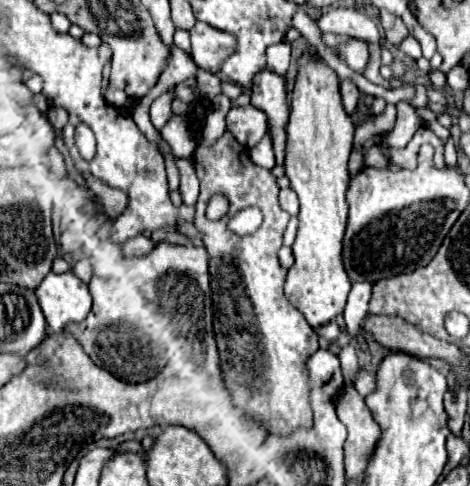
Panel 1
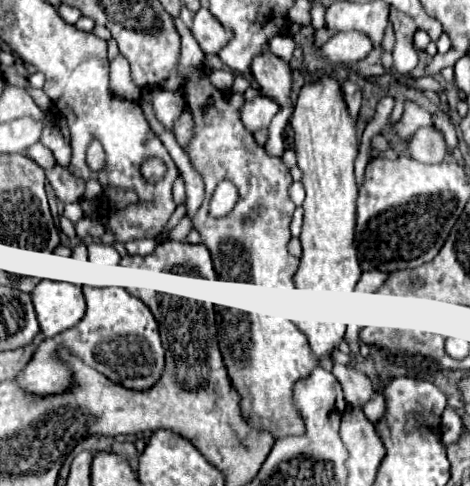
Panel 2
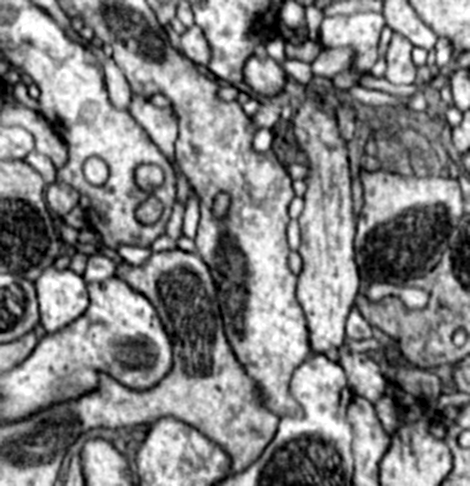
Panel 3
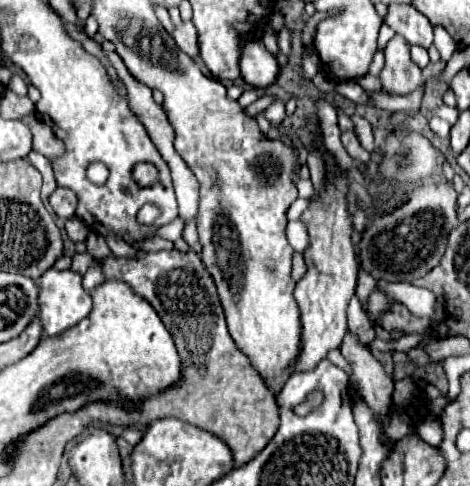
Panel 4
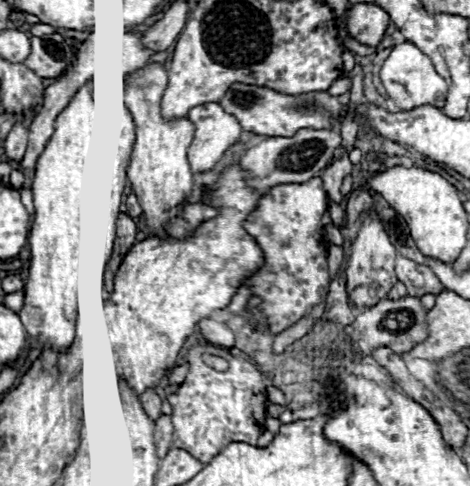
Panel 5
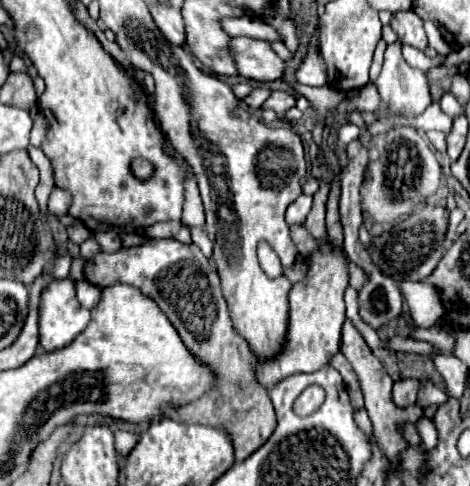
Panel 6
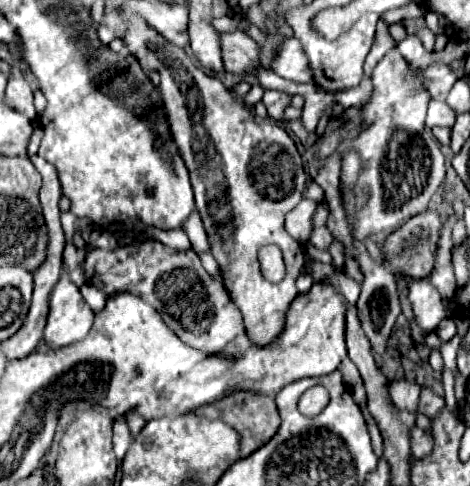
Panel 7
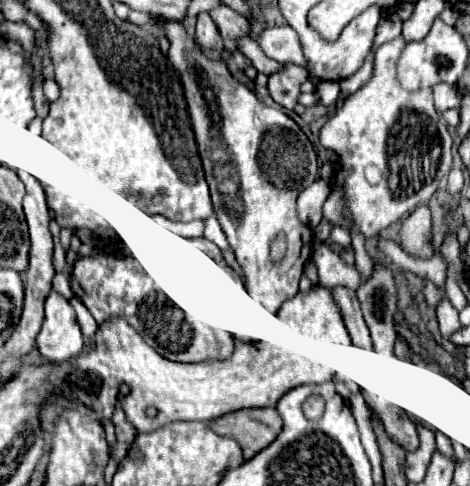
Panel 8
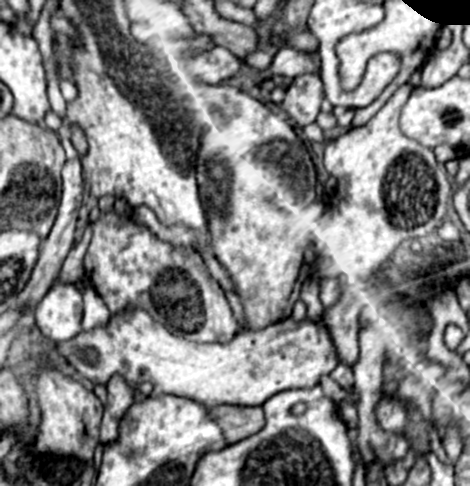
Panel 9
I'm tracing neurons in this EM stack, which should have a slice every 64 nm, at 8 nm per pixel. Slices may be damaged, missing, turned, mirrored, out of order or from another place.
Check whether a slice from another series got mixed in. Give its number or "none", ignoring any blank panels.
5

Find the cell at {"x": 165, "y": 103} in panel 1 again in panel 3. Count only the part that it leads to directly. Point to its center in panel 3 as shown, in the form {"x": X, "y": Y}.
{"x": 160, "y": 123}

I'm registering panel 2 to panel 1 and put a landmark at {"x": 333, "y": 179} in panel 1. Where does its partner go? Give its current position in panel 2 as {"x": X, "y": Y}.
{"x": 339, "y": 171}

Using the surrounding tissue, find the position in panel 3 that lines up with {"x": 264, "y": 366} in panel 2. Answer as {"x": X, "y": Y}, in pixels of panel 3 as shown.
{"x": 267, "y": 353}

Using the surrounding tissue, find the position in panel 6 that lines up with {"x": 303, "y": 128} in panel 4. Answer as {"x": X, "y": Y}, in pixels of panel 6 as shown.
{"x": 311, "y": 128}

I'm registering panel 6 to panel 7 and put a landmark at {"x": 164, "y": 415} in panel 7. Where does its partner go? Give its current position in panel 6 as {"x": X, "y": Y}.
{"x": 164, "y": 417}

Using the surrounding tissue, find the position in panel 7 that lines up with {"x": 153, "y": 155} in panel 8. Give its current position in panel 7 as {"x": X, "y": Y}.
{"x": 142, "y": 155}

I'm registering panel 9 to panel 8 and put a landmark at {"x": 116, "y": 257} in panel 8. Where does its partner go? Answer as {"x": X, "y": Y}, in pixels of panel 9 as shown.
{"x": 130, "y": 228}

